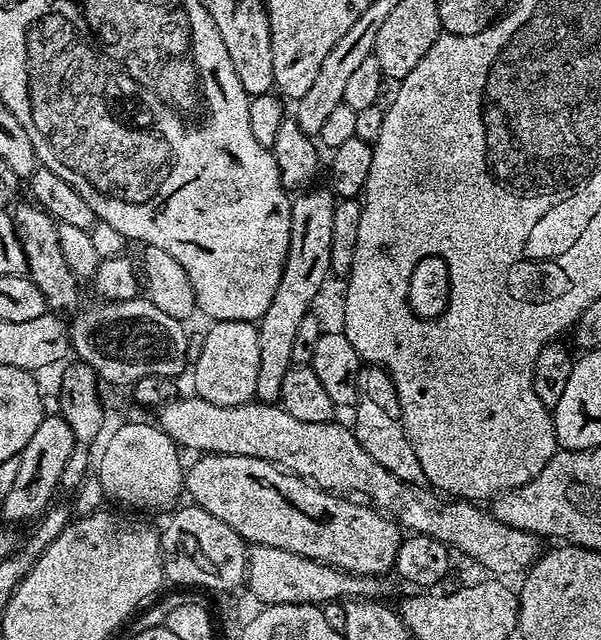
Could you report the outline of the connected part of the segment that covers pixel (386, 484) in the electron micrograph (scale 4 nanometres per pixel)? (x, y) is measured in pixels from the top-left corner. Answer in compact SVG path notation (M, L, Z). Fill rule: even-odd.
M195 395L183 397L168 402L159 410L158 425L184 449L197 449L195 452L200 455L225 453L266 459L312 482L319 489L355 495L392 518L409 534L430 535L457 554L465 553L470 560L489 569L492 575L523 574L540 558L541 538L502 523L487 508L479 509L476 506L479 504L468 499L448 499L444 506L440 506L436 501L420 497L424 496L421 490L398 479L398 475L390 475L386 467L374 463L374 459L362 451L362 443L358 443L355 432L349 426L347 429L344 425L336 425L335 420L302 423L302 419L294 419L294 415L280 408L279 404L249 403L238 407L218 407Z

